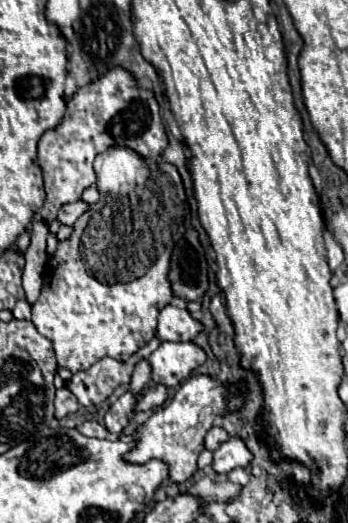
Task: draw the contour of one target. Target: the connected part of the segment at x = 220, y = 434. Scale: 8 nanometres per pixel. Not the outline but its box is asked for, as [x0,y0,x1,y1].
[205,427,229,451]

